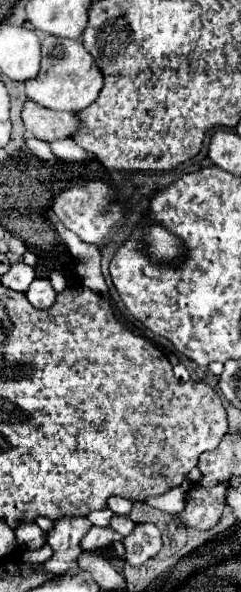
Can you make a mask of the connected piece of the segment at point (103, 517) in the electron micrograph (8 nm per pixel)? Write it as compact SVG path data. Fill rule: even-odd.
M102 509L102 511L92 511L90 515L88 515L88 519L94 523L94 525L98 525L98 527L110 527L110 519L112 519L112 511L110 509Z

